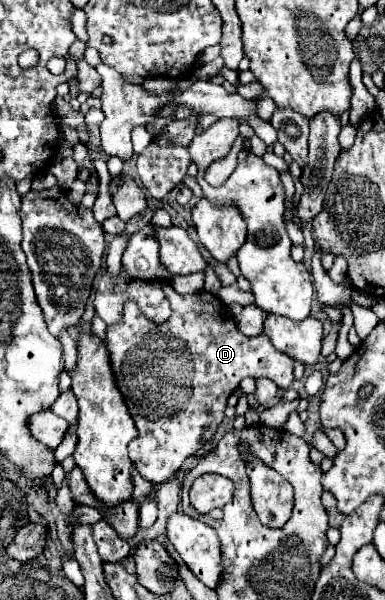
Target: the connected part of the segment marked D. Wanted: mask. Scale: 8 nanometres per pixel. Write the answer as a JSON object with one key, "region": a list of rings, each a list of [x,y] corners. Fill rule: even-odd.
{"region":[[[161,282],[161,288],[173,308],[171,320],[161,324],[161,328],[157,328],[157,324],[149,324],[149,320],[141,316],[141,310],[133,302],[125,304],[123,324],[107,328],[107,350],[111,354],[117,386],[125,396],[125,404],[139,430],[137,440],[129,442],[129,458],[133,460],[133,466],[139,470],[139,474],[151,484],[169,482],[181,468],[181,462],[213,438],[225,418],[223,412],[227,398],[237,390],[243,378],[265,376],[283,390],[293,384],[293,360],[279,352],[265,334],[253,338],[243,336],[233,320],[233,314],[219,298],[209,292],[181,296],[169,282]]]}

